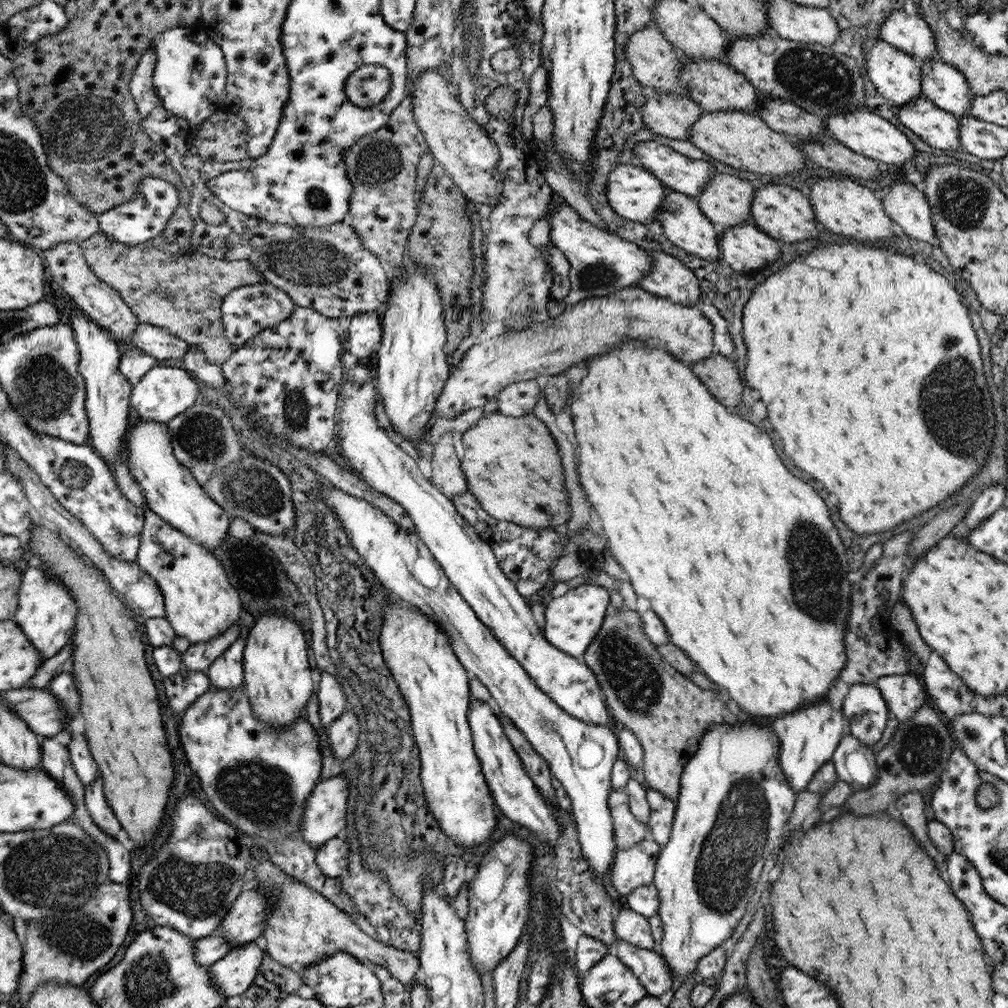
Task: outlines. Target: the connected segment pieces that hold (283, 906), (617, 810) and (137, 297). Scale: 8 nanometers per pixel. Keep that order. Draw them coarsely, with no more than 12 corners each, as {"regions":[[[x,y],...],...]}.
{"regions":[[[252,859],[274,894],[261,939],[285,968],[350,952],[409,988],[416,953],[382,945],[272,861]],[[612,790],[608,807],[618,850],[649,837],[630,811],[626,792]],[[102,232],[79,247],[139,322],[221,365],[222,304],[250,261],[176,255]]]}

